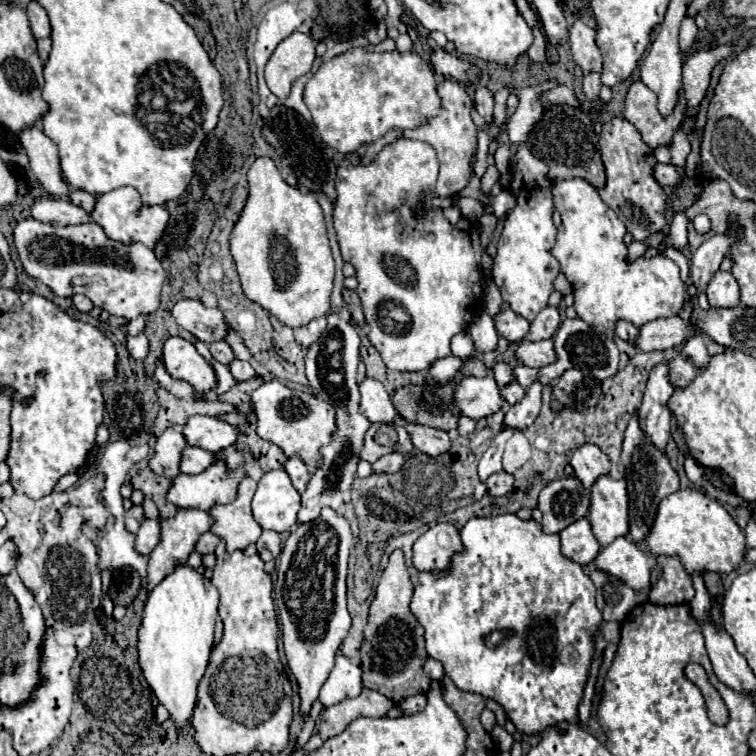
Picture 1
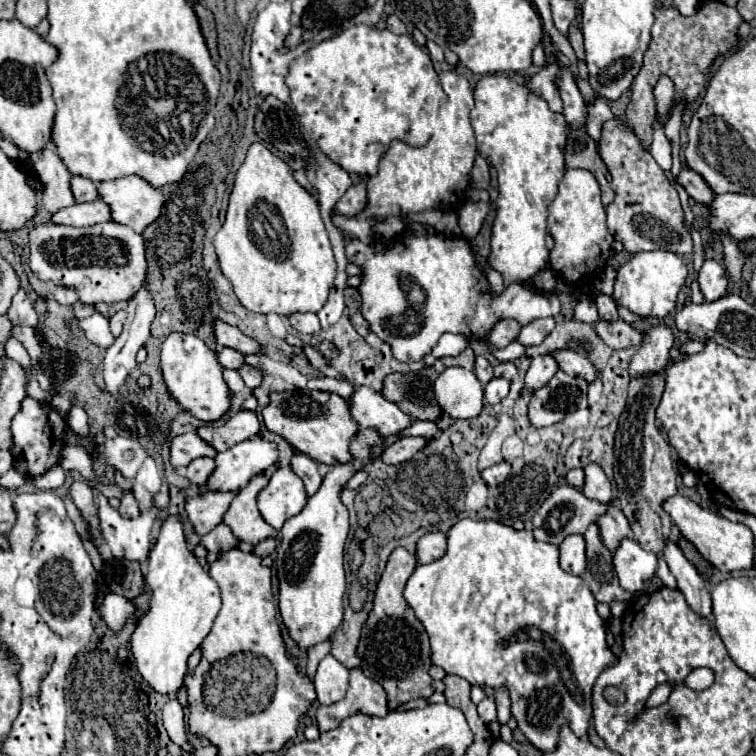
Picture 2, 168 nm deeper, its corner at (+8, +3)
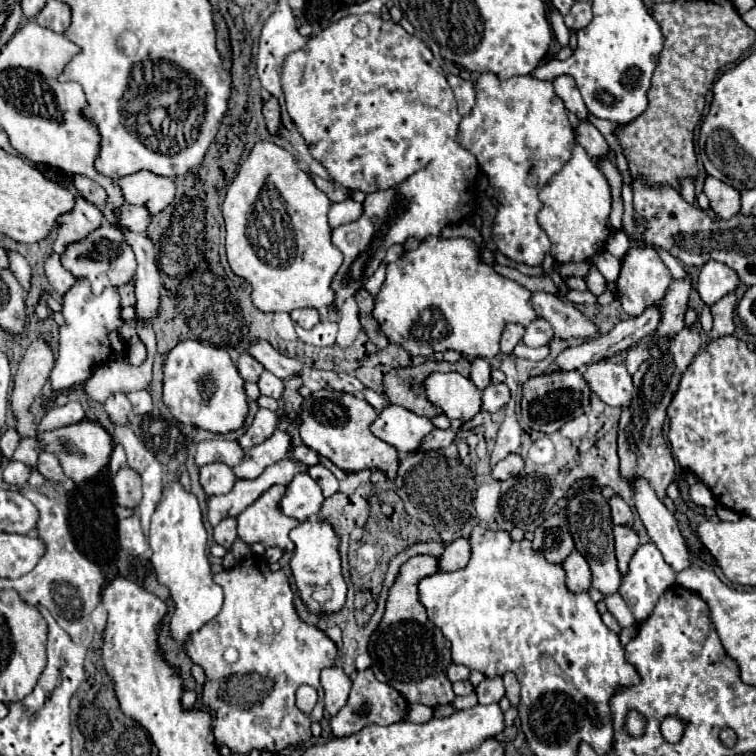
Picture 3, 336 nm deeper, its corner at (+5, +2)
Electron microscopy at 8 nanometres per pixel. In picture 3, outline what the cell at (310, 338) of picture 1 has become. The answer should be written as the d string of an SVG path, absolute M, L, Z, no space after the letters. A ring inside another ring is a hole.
M297 309L291 313L291 319L303 329L311 329L319 323L319 313L315 309Z

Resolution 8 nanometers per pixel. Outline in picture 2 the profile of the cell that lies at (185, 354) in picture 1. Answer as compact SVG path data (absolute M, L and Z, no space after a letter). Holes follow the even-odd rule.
M174 332L166 338L160 352L160 370L168 388L168 394L192 416L202 422L216 422L230 410L232 392L222 378L222 366L216 360L216 352L210 350L200 338L192 334Z

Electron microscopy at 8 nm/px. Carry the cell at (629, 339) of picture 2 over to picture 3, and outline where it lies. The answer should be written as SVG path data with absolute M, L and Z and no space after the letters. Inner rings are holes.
M533 293L531 303L537 315L547 319L553 325L553 331L557 337L593 339L599 335L599 327L593 321L589 321L581 311L577 311L573 303L561 301L557 295Z

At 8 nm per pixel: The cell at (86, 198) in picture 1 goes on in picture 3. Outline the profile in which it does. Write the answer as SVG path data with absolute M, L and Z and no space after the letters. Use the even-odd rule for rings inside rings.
M75 175L75 177L73 177L73 185L75 185L77 193L79 193L83 199L87 199L89 203L93 203L93 205L99 207L101 211L105 209L107 193L105 193L105 189L103 189L99 183L95 183L91 177Z

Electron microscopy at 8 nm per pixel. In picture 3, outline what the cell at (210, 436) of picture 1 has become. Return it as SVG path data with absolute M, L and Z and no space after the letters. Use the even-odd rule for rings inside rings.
M259 409L259 411L255 413L253 423L251 423L251 425L247 427L247 431L239 437L239 445L241 445L243 449L251 449L251 447L263 443L263 441L265 441L269 435L273 435L273 431L277 429L277 425L279 425L277 419L279 419L277 413L273 413L273 411L269 411L269 409Z

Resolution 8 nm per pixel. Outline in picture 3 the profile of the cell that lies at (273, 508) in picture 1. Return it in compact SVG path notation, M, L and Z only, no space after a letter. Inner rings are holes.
M297 473L287 485L279 501L279 509L287 517L303 521L317 515L321 503L323 503L323 495L319 485L307 473Z

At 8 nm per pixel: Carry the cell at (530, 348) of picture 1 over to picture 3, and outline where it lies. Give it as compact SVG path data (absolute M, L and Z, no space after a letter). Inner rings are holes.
M609 359L587 365L583 379L601 401L611 407L627 407L631 401L631 375L623 363L613 363Z

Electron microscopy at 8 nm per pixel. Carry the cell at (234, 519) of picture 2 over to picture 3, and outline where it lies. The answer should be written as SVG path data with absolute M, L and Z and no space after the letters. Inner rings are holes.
M273 485L267 489L255 503L243 509L237 515L239 539L245 543L261 543L263 547L281 547L291 551L295 545L289 539L289 531L299 523L291 517L279 513L279 497L283 495L285 485Z

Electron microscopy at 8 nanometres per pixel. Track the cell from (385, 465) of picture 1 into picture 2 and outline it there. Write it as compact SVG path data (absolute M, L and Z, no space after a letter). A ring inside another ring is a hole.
M402 436L382 454L382 460L386 464L400 464L404 460L410 460L420 448L424 448L426 442L428 440L422 436L416 436L416 438L414 436Z

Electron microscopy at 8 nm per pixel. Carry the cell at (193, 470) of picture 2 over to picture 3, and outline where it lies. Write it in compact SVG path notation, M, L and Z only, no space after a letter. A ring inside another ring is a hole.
M209 463L199 469L199 481L207 495L223 495L223 493L231 491L237 477L231 473L231 467L227 467L227 465Z

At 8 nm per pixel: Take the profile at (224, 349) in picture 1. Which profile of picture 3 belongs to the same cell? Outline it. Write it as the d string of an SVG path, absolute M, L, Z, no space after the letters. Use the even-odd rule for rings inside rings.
M243 353L237 361L237 369L245 381L257 381L259 373L263 371L263 365L259 365L259 361L255 361L251 355Z

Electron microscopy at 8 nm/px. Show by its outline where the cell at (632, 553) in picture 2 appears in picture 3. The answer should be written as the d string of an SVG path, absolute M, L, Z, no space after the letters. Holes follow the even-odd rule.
M645 543L637 547L629 563L629 571L621 579L619 595L633 611L635 619L645 621L655 607L655 601L673 583L673 569L665 563L663 555L653 543Z

